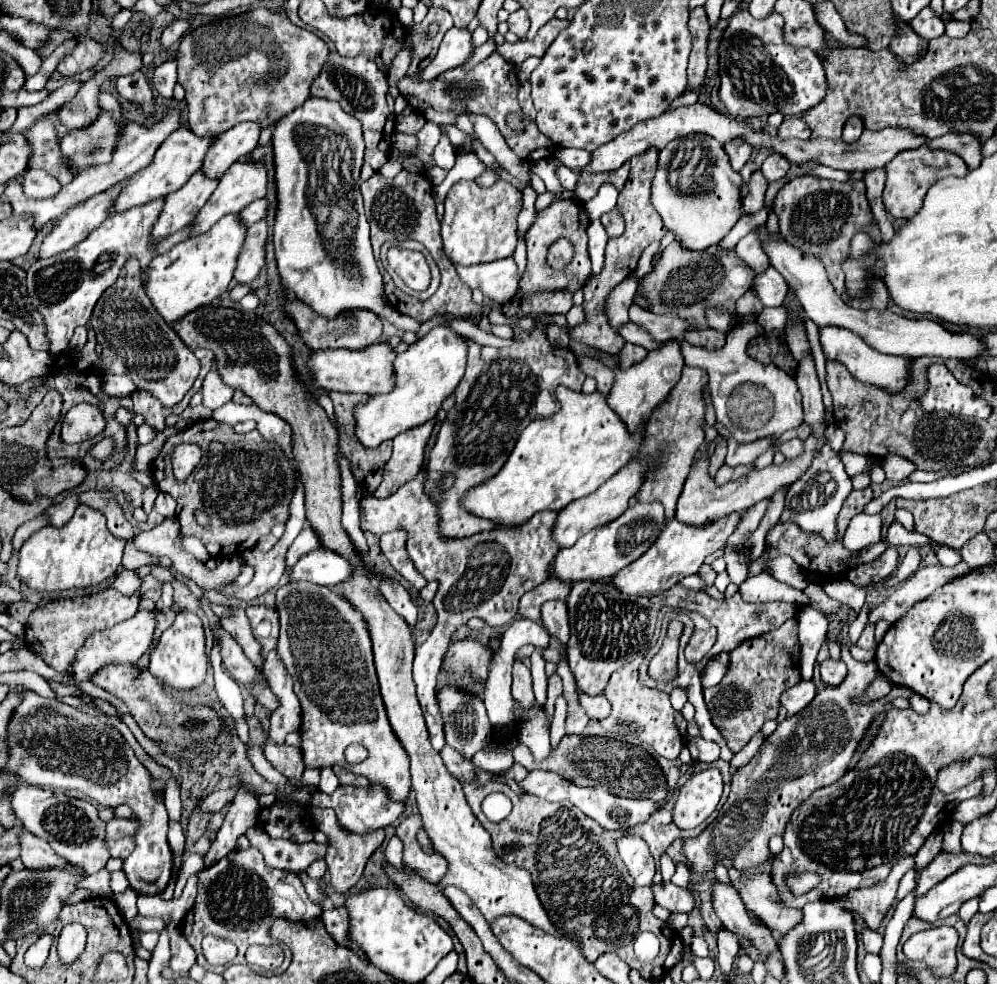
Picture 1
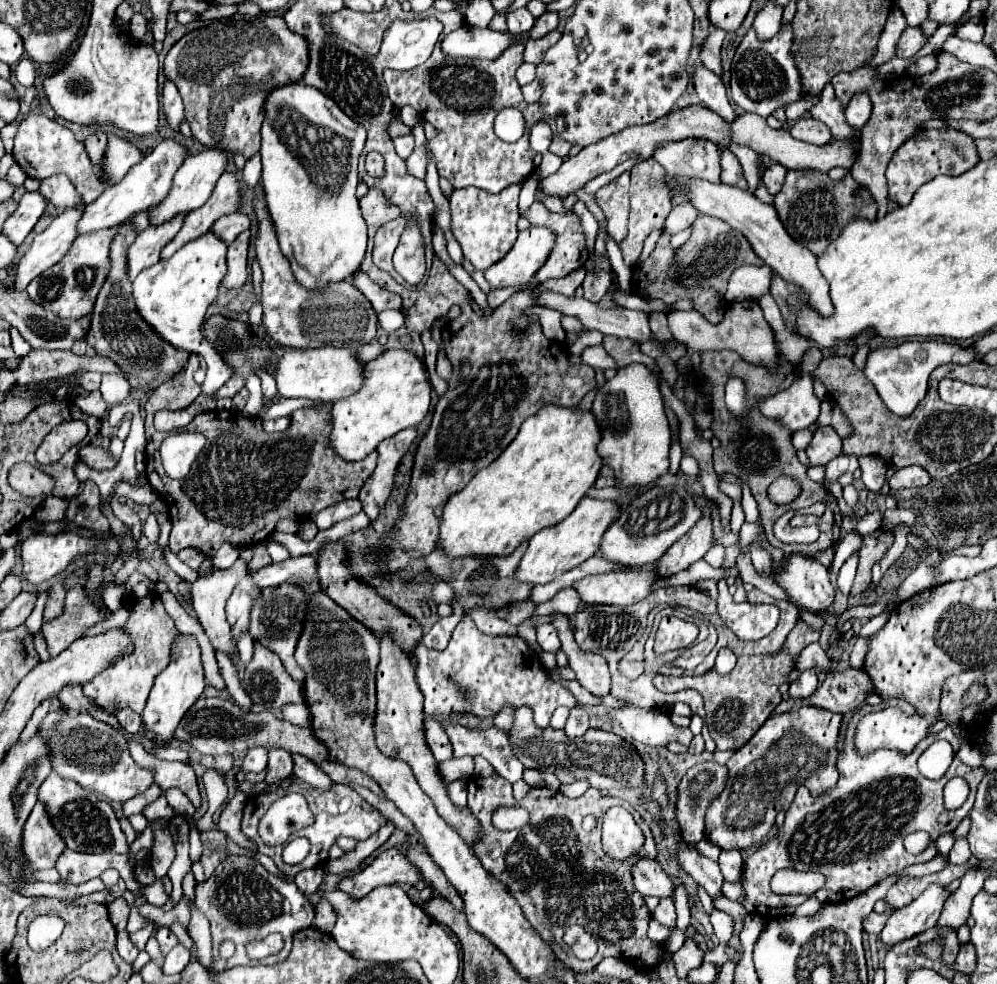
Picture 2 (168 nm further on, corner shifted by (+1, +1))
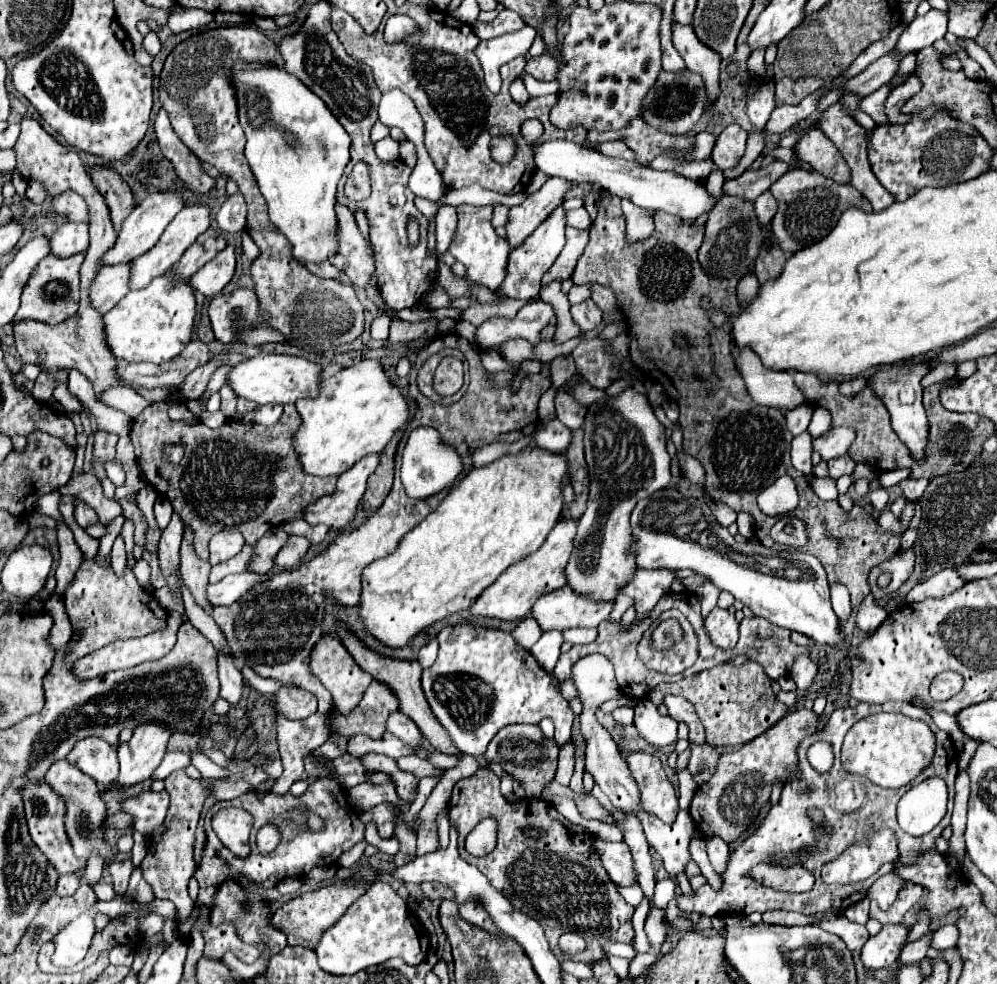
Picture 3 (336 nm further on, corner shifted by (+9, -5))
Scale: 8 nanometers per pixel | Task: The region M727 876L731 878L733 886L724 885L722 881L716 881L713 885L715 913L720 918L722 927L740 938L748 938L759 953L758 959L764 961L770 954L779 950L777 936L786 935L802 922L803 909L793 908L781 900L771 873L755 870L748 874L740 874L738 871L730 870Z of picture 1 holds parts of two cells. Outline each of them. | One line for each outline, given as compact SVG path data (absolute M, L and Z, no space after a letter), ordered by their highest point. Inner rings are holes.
M730 870L727 876L731 878L733 888L738 890L749 912L766 924L776 936L786 935L802 922L803 909L793 908L781 900L771 873L755 870L740 874Z
M716 881L712 894L715 913L720 918L722 927L740 938L748 938L759 953L758 959L764 961L779 950L776 934L749 912L736 888Z

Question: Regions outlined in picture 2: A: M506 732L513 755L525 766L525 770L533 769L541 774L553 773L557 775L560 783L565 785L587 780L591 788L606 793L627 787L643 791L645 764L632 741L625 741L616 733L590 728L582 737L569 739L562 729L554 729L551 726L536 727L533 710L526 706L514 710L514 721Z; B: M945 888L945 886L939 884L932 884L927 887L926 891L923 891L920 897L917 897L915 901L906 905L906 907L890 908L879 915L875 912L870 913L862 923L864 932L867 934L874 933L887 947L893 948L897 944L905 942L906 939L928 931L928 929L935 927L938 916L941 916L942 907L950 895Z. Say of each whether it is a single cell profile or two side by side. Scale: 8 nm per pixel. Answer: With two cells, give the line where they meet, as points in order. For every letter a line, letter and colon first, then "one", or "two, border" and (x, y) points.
A: one
B: two, border (894, 909), (887, 916), (878, 935)

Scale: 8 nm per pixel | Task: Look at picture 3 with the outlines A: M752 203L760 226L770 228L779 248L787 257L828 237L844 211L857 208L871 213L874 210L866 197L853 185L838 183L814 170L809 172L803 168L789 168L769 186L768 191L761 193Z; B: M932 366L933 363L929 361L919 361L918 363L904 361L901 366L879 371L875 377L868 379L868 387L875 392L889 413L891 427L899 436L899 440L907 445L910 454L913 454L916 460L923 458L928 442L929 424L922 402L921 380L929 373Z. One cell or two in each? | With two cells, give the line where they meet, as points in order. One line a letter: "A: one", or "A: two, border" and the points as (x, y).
A: two, border (768, 189), (777, 203), (777, 208), (769, 221), (769, 226)
B: one

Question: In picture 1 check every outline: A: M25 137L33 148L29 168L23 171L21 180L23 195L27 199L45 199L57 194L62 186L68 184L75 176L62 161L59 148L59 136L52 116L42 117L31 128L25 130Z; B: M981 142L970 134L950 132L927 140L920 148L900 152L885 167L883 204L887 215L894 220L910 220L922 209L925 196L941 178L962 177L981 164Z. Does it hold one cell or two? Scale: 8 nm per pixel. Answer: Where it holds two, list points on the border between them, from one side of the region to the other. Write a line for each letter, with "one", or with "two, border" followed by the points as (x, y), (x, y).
A: two, border (29, 167), (32, 166), (49, 172), (62, 185)
B: two, border (927, 144), (931, 150), (952, 151), (969, 170)

